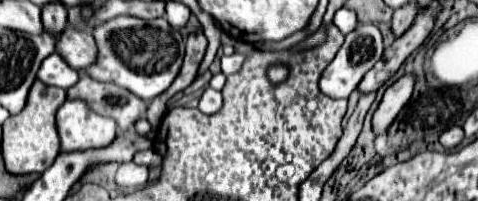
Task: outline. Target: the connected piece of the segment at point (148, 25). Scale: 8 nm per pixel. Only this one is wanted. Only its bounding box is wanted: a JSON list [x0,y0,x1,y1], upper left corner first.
[84,16,184,102]

